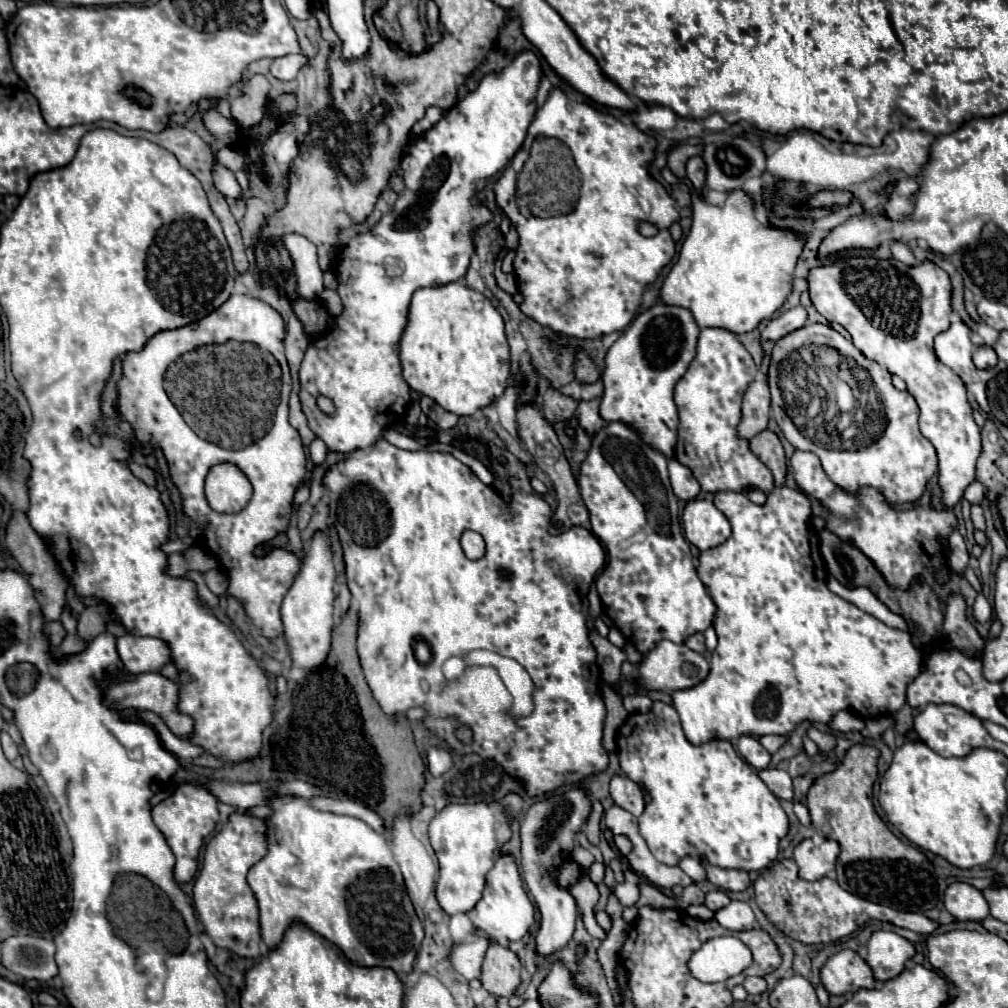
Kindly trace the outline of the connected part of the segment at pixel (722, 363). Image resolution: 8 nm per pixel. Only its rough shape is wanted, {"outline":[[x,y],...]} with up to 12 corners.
{"outline":[[700,331],[676,383],[676,459],[704,491],[764,493],[736,435],[758,369],[738,335]]}

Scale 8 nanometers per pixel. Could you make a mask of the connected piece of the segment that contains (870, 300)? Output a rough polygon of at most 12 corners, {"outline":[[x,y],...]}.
{"outline":[[934,261],[810,269],[828,323],[908,385],[954,507],[982,453],[966,385],[934,353],[952,279]]}

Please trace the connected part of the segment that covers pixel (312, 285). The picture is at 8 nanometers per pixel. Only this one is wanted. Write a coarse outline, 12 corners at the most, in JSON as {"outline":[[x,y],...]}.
{"outline":[[292,233],[298,291],[316,299],[324,291],[316,245]]}

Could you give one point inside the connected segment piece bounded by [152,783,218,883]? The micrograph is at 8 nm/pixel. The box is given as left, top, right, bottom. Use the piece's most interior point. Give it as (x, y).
(189, 815)

